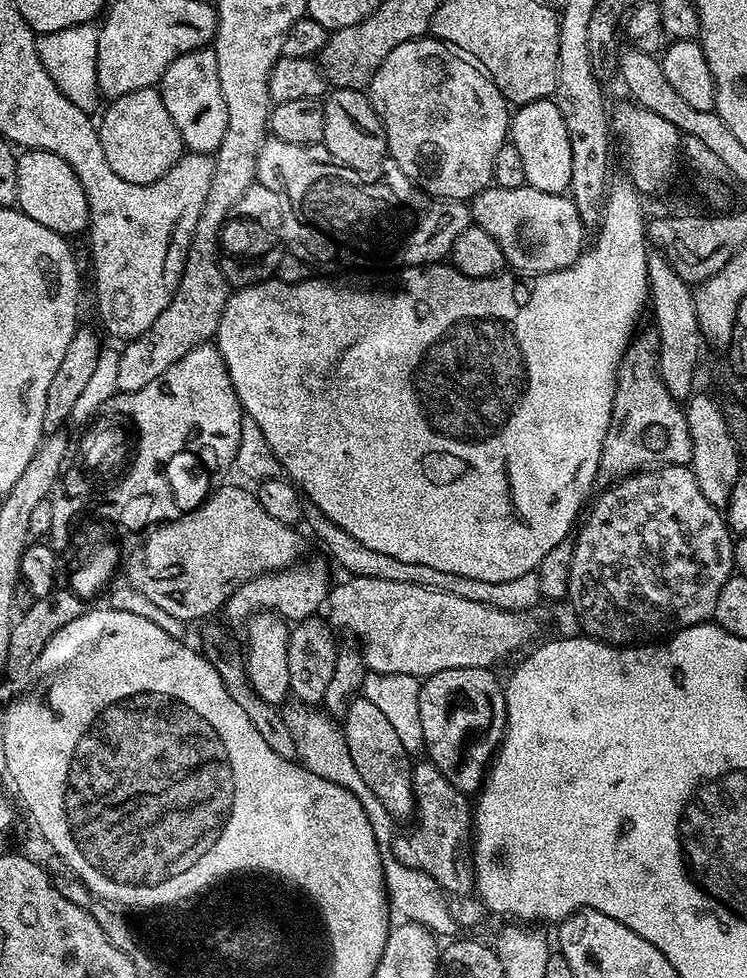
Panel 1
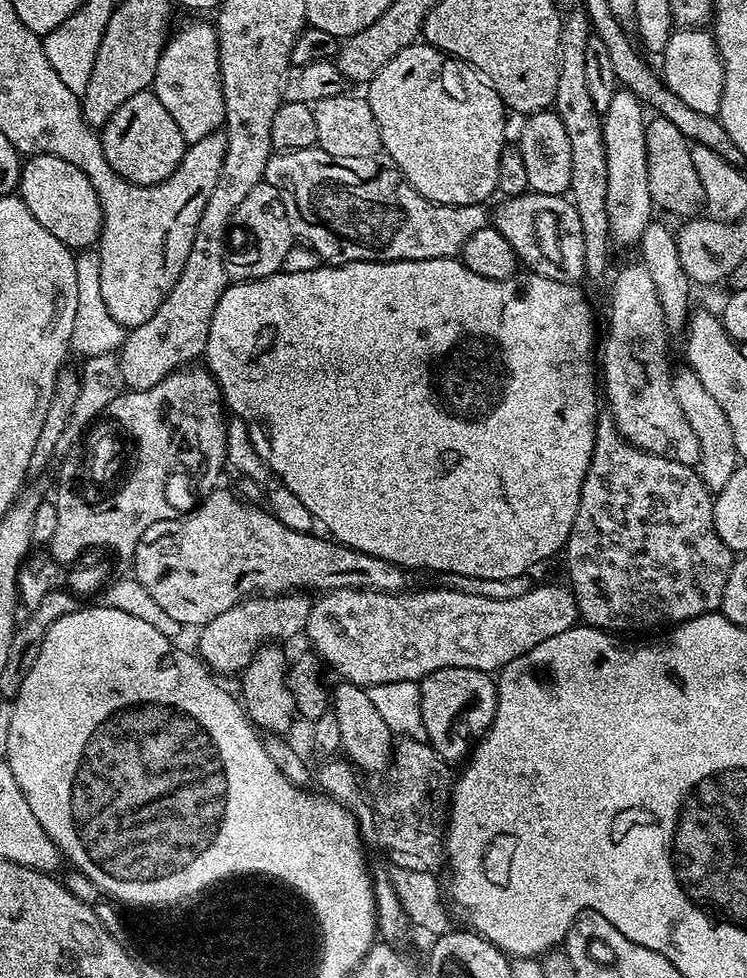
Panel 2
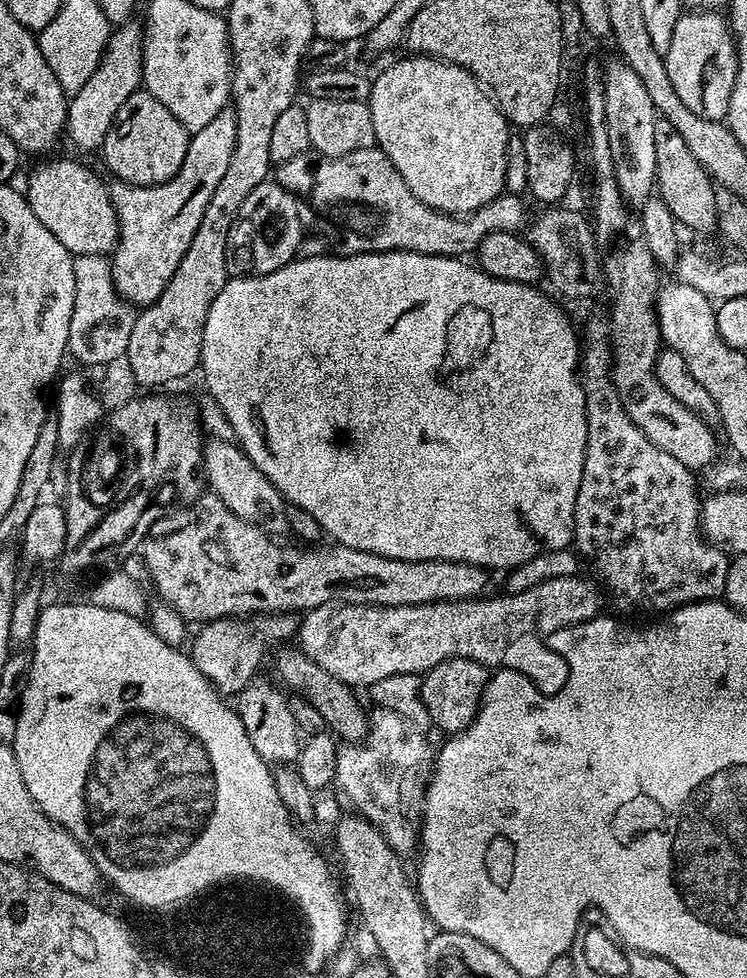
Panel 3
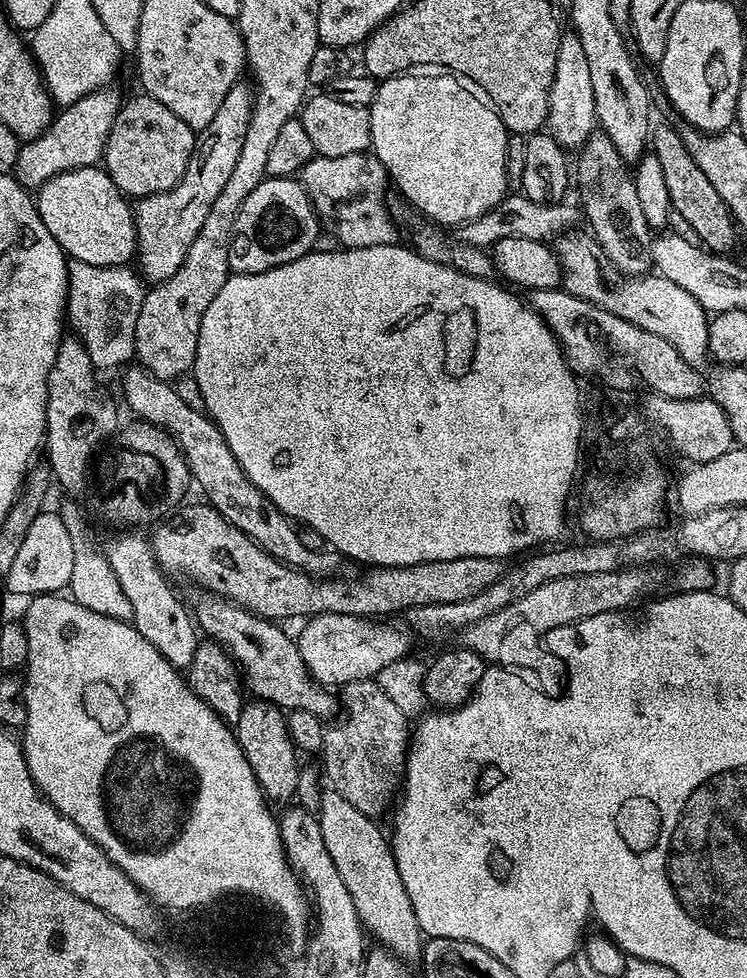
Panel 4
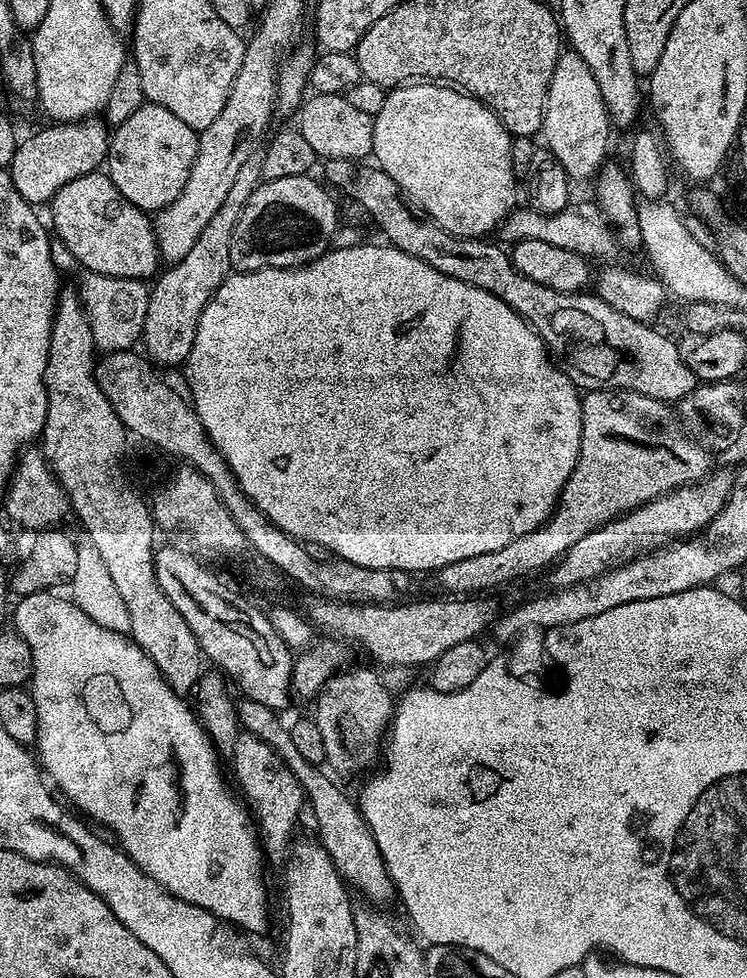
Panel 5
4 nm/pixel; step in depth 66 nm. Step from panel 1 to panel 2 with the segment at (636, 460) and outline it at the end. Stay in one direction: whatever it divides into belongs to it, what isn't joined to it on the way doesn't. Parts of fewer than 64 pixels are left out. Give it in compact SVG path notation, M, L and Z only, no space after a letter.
M635 262L636 264L628 264L624 269L621 270L620 273L616 276L616 281L612 284L612 306L608 310L608 338L603 339L602 348L604 344L604 372L602 368L602 392L608 395L608 406L610 409L610 415L616 424L616 428L619 432L624 435L624 438L634 445L636 448L641 448L643 452L653 452L654 454L658 454L659 456L669 456L674 462L682 462L683 464L691 464L693 466L699 465L700 462L700 450L698 448L698 434L694 434L694 430L690 430L690 422L686 422L686 414L682 414L682 406L678 406L678 402L674 399L674 390L672 389L672 372L670 371L670 367L668 368L668 339L670 339L670 334L668 330L664 326L664 319L662 318L662 304L658 302L658 290L654 290L654 282L650 279L650 270L646 270L646 266L642 262Z

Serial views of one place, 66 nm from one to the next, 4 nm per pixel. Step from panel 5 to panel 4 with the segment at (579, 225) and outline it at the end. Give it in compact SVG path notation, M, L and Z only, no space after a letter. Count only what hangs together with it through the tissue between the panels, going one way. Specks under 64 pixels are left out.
M509 194L505 196L494 210L480 216L477 220L469 220L467 224L459 225L459 243L478 246L485 250L491 249L502 238L534 238L545 242L555 241L557 236L565 235L569 230L581 223L582 212L569 202L559 204L543 204L526 198L523 194Z

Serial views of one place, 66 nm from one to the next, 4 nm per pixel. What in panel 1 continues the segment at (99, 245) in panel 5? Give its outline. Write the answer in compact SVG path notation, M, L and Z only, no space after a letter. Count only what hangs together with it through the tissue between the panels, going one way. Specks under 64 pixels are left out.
M30 148L21 151L16 158L18 166L18 194L16 204L34 222L42 222L46 230L54 230L59 236L73 238L85 231L88 226L88 203L78 182L78 174L58 158L58 154Z

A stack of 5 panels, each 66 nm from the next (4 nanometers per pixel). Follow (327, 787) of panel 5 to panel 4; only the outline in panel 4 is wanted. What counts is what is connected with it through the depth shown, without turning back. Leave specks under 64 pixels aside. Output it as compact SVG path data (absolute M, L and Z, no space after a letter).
M325 790L320 796L318 819L322 842L326 842L326 851L330 853L334 866L338 866L338 874L342 874L346 890L350 890L350 898L354 898L354 910L358 910L360 923L401 960L419 961L422 956L422 933L418 918L414 918L410 894L406 894L406 886L402 886L402 874L398 874L398 862L385 829L383 832L373 817L362 814L362 810L350 806L342 794L331 790Z

